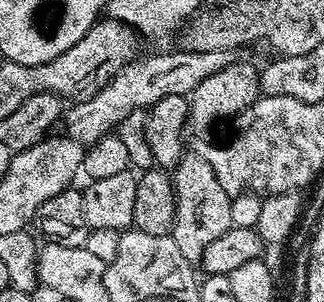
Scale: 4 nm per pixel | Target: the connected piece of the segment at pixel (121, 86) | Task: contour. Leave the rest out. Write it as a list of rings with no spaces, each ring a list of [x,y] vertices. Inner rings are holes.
[[[203,51],[202,53],[153,53],[150,57],[138,56],[130,65],[125,65],[111,78],[99,92],[90,97],[78,100],[68,106],[63,117],[64,132],[72,141],[79,141],[88,147],[104,134],[110,134],[117,126],[126,121],[137,109],[148,110],[159,103],[164,96],[186,96],[193,92],[207,75],[223,71],[223,67],[232,65],[233,53],[223,51]]]

